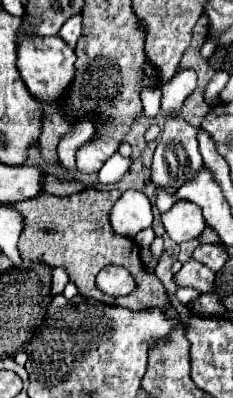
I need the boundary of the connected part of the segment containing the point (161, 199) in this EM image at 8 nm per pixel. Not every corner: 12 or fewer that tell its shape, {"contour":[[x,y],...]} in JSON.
{"contour":[[169,189],[155,191],[155,205],[165,213],[173,203],[181,201]]}

